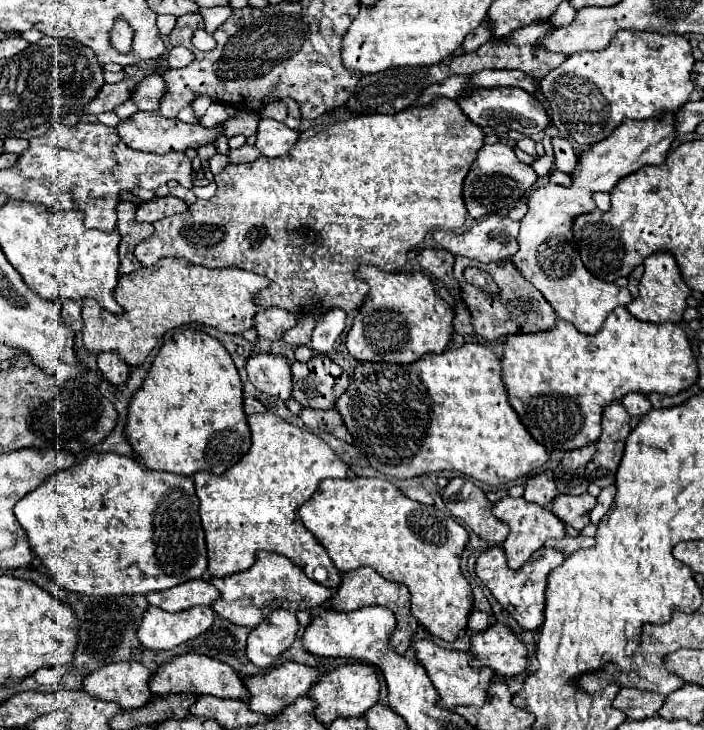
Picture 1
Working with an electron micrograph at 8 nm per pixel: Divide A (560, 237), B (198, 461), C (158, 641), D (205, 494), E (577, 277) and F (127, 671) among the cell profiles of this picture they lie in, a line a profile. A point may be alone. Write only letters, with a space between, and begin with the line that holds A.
A E
B
C
D
F

